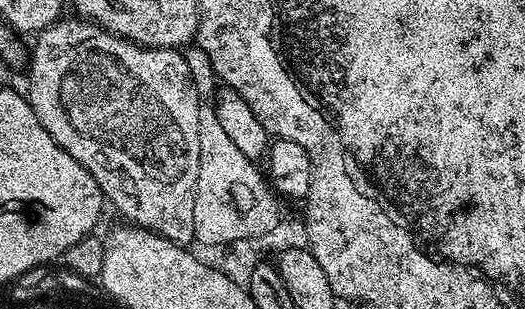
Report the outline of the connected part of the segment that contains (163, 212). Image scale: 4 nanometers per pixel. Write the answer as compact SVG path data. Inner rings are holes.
M79 16L65 17L63 20L56 22L53 26L47 26L45 30L39 31L35 35L34 41L30 46L30 65L28 70L28 90L26 89L26 97L30 108L34 108L34 116L38 116L38 120L42 124L42 128L46 128L46 132L50 132L50 136L60 145L66 152L70 152L70 156L74 156L74 160L78 160L78 164L82 164L82 168L86 168L86 172L90 172L90 176L94 176L94 180L98 184L98 188L104 193L105 199L109 203L116 205L116 210L121 214L121 219L127 220L129 223L141 226L144 230L153 230L155 234L160 234L163 238L169 238L172 242L176 242L179 246L188 248L196 242L196 233L194 232L194 196L196 195L196 185L198 184L198 164L200 163L200 149L198 148L198 120L200 119L200 108L202 105L201 95L196 92L196 84L193 79L190 68L186 64L183 53L179 49L175 50L153 50L150 46L139 46L136 42L129 42L127 38L119 38L117 34L112 34L108 30L97 26L95 22L87 21Z

